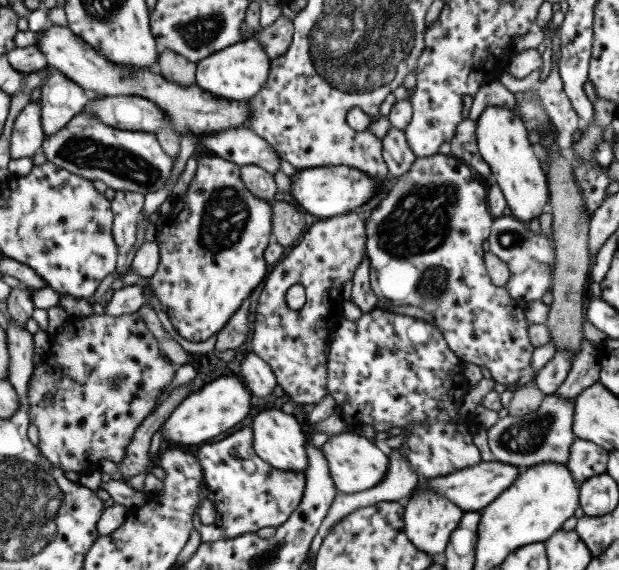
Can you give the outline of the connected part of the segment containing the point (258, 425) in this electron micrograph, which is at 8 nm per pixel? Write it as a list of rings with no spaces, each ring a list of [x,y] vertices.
[[[265,409],[254,416],[251,427],[254,431],[253,449],[271,467],[297,473],[308,466],[305,449],[307,440],[302,431],[300,417],[295,414],[286,414],[280,409]]]

